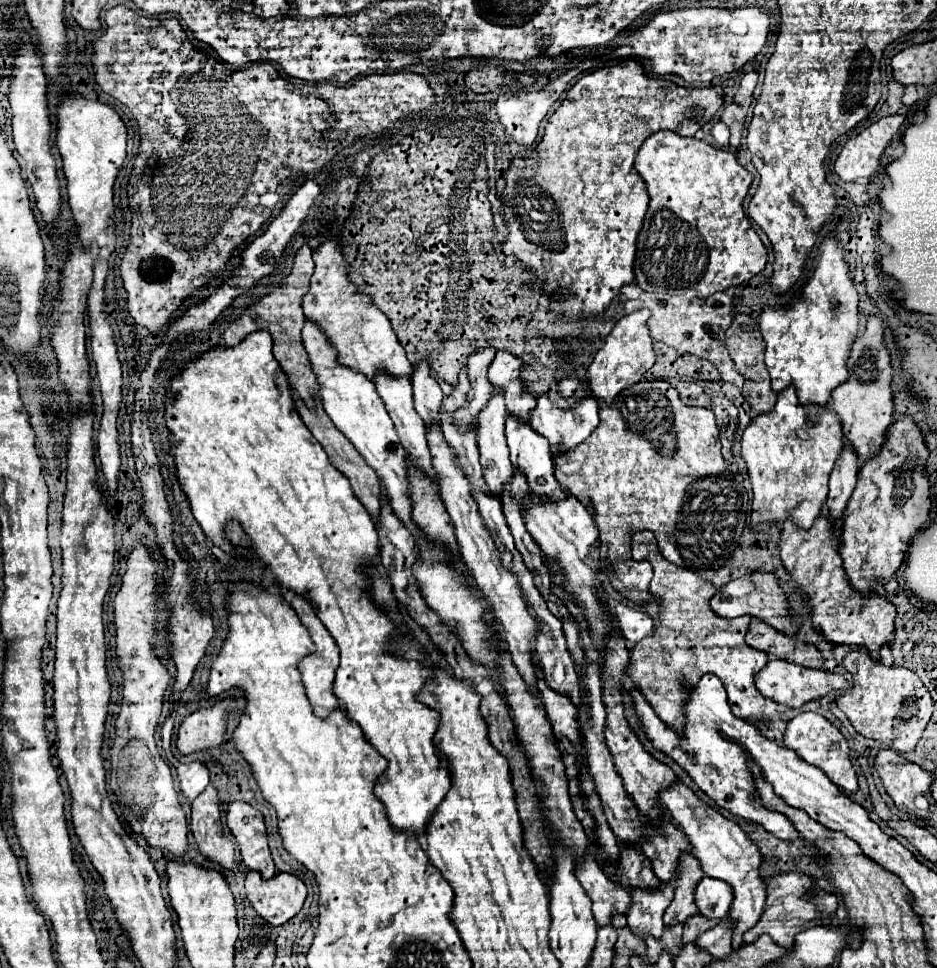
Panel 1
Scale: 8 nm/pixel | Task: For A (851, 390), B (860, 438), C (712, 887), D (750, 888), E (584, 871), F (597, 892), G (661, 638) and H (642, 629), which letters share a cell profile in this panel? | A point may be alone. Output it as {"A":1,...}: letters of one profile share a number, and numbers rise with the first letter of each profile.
{"A":1,"B":1,"C":2,"D":3,"E":4,"F":4,"G":5,"H":6}

